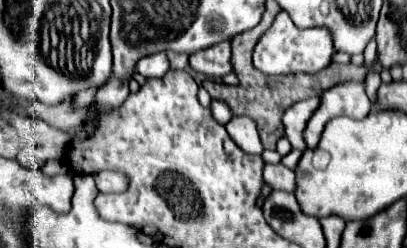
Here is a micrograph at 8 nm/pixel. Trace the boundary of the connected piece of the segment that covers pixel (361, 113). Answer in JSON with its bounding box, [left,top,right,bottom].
[304,82,372,150]

